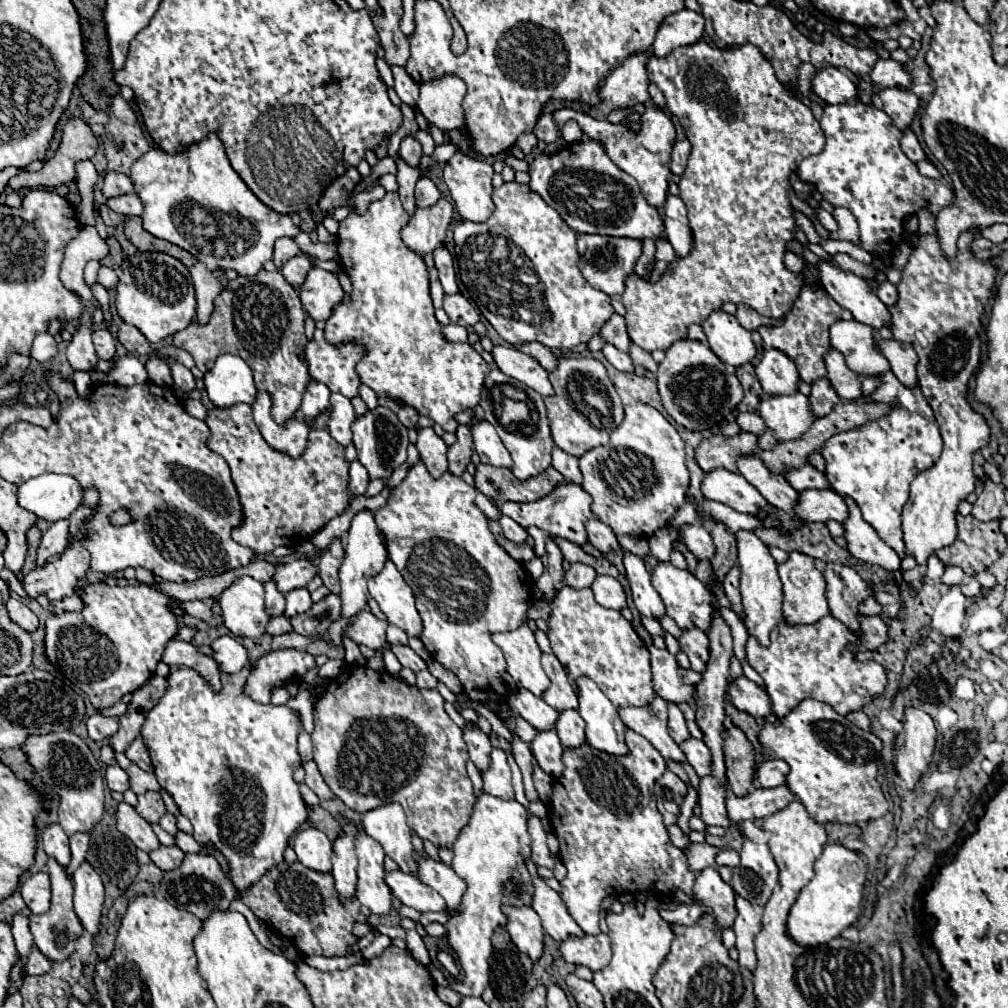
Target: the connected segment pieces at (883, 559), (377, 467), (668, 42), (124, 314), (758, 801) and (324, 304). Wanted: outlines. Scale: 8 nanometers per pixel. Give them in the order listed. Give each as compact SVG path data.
M844 497L844 501L848 505L848 519L842 523L842 527L850 555L864 563L880 565L882 569L888 571L898 571L900 569L898 553L880 541L876 531L862 519L862 513L856 501L852 501L852 497Z
M376 407L366 411L364 415L356 417L352 423L354 445L358 451L358 461L368 469L370 479L382 477L388 479L390 473L406 461L406 447L408 447L408 429L400 423L398 415L388 407Z
M684 9L680 13L668 15L662 21L662 25L656 33L656 41L652 45L652 51L656 57L666 57L676 47L700 41L702 35L704 35L702 13Z
M156 251L134 253L120 265L114 305L122 321L134 325L150 343L186 329L196 317L196 299L188 269L178 259Z
M784 785L778 789L754 789L744 797L736 797L734 793L728 793L726 797L728 819L732 825L738 825L742 821L764 819L784 809L792 799L794 795Z
M312 267L304 279L304 283L298 287L300 301L304 311L314 319L328 319L332 313L332 307L342 299L344 291L336 279L334 273Z

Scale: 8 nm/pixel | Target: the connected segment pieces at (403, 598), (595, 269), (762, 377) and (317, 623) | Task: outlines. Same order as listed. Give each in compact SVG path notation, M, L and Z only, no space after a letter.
M386 561L384 569L376 577L370 577L368 591L380 605L388 623L400 627L408 635L422 633L422 619L414 607L412 589L392 561Z
M578 235L578 253L580 253L580 271L584 279L598 291L606 295L620 295L624 291L624 279L634 269L636 261L642 255L642 241L630 237L606 237L606 235Z
M766 349L762 359L756 365L758 381L764 389L764 395L784 395L794 393L798 383L798 371L794 361L780 353L778 349Z
M328 595L326 599L314 603L308 613L300 613L296 617L288 617L292 631L298 635L322 635L328 631L328 625L340 617L342 601L336 601L336 595Z

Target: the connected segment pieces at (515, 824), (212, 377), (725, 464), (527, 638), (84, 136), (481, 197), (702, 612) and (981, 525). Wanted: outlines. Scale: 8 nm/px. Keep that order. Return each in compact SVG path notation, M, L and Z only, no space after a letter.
M482 795L474 803L470 823L460 831L454 843L452 869L466 881L466 893L460 907L444 923L448 945L456 951L460 965L466 973L462 983L452 983L452 989L460 995L480 997L490 983L490 959L492 959L492 933L500 923L506 923L500 905L504 901L516 901L516 905L530 905L532 885L524 867L524 859L530 855L530 835L526 821L530 815L546 816L547 807L542 801L531 802L528 808L518 801L502 801L492 795Z
M224 353L216 359L214 367L204 373L204 385L216 407L230 407L234 403L252 405L256 399L250 367L232 353Z
M740 433L736 437L722 437L712 435L708 439L702 439L696 447L696 463L702 471L712 469L726 469L736 473L736 457L752 453L756 449L756 435L752 433Z
M524 623L514 631L494 633L492 641L502 649L512 679L534 695L542 695L550 685L550 679L540 665L542 651L536 645L530 627Z
M70 119L62 129L62 141L58 151L46 165L36 171L22 171L8 181L8 185L18 191L22 187L36 189L36 187L58 187L76 179L74 165L80 159L92 159L96 153L98 141L92 135L90 127L82 119Z
M454 153L454 157L446 163L444 181L462 219L474 223L488 221L494 211L494 203L490 199L492 175L492 165L470 159L462 153Z
M666 561L666 563L656 565L656 569L652 573L652 587L658 589L658 595L662 597L664 605L666 605L666 615L672 617L680 629L690 629L690 627L696 625L696 627L706 631L710 627L712 609L714 609L710 605L712 595L706 591L706 587L700 579L696 579L688 571L676 569L670 561Z
M960 513L956 515L958 521L958 537L950 547L944 547L940 551L936 551L936 555L940 557L940 561L944 565L958 565L966 575L976 575L986 571L990 565L994 565L1000 555L1006 551L1006 537L1000 533L998 521L978 521L972 515L962 517Z

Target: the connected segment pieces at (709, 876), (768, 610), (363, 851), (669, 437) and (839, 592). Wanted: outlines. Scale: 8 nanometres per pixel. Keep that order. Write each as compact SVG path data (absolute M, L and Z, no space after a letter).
M714 867L704 869L694 883L694 901L712 909L720 927L730 927L736 917L734 907L734 889L722 881L720 873Z
M740 531L736 533L738 541L738 565L740 565L740 591L742 591L742 605L744 605L744 625L750 635L754 635L762 645L768 645L768 635L782 619L782 583L776 571L776 561L772 559L768 547L756 537L754 531Z
M368 835L356 839L358 883L356 899L376 915L386 915L392 909L392 893L384 883L384 851L380 843Z
M634 403L626 407L624 421L612 431L608 445L590 449L580 457L580 471L584 475L582 487L592 495L592 513L600 521L612 527L616 535L634 535L634 537L652 537L656 529L664 527L666 521L678 511L686 501L688 489L688 469L684 465L684 441L670 421L658 413L654 407L644 403Z
M826 563L824 577L830 613L850 631L858 631L858 603L864 601L872 589L852 567L840 563Z

